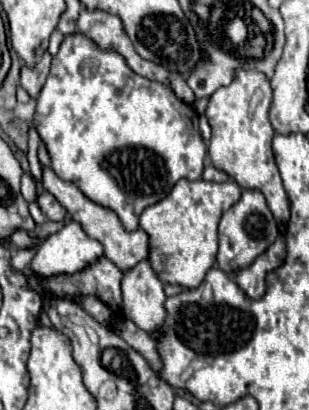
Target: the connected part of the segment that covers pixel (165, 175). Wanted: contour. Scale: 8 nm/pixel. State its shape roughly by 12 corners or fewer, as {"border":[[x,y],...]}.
{"border":[[64,36],[34,112],[50,166],[126,230],[202,176],[198,116]]}

